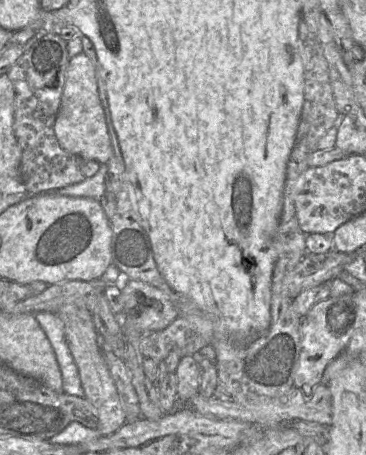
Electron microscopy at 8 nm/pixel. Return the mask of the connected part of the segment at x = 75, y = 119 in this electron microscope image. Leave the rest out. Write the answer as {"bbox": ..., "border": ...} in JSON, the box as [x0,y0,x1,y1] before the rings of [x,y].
{"bbox":[54,53,113,164],"border":[[[84,53],[69,59],[60,108],[54,123],[55,136],[63,149],[85,159],[107,164],[113,155],[112,121],[102,68],[99,81],[96,68]]]}

